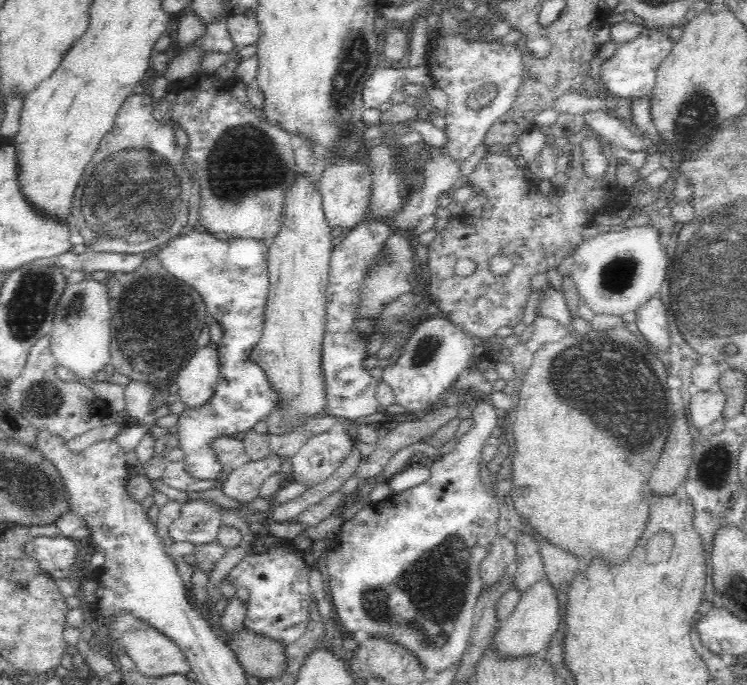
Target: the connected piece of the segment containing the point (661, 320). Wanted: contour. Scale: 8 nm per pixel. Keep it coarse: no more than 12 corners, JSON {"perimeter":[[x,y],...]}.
{"perimeter":[[660,296],[635,311],[640,332],[666,351],[670,344]]}

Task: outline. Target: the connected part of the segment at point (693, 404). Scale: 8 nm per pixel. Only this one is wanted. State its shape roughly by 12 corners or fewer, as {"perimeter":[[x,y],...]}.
{"perimeter":[[693,391],[690,423],[706,430],[724,414],[726,393]]}

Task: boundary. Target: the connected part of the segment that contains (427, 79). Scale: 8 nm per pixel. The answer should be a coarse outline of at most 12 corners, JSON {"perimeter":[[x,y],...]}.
{"perimeter":[[424,65],[378,66],[362,88],[364,109],[378,109],[406,85],[432,86]]}

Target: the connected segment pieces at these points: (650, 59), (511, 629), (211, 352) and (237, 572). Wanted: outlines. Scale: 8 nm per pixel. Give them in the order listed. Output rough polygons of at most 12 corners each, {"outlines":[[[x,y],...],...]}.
{"outlines":[[[645,28],[618,45],[600,82],[620,98],[652,92],[673,41]],[[546,576],[522,592],[496,634],[503,656],[540,652],[562,626]],[[196,348],[176,384],[186,407],[204,405],[219,376],[219,348]],[[256,535],[227,576],[250,591],[243,626],[302,637],[310,567],[292,540]]]}

